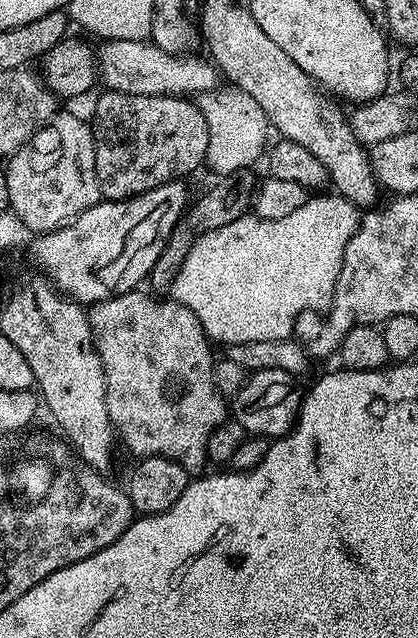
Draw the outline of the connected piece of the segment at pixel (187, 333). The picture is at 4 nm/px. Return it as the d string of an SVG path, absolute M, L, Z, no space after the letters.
M133 290L87 309L92 341L104 367L106 410L119 443L121 440L136 458L165 456L184 469L194 470L206 464L210 434L214 434L216 427L224 423L230 412L225 397L220 395L214 382L213 345L198 318L194 318L186 306L171 298L157 298L145 292Z

